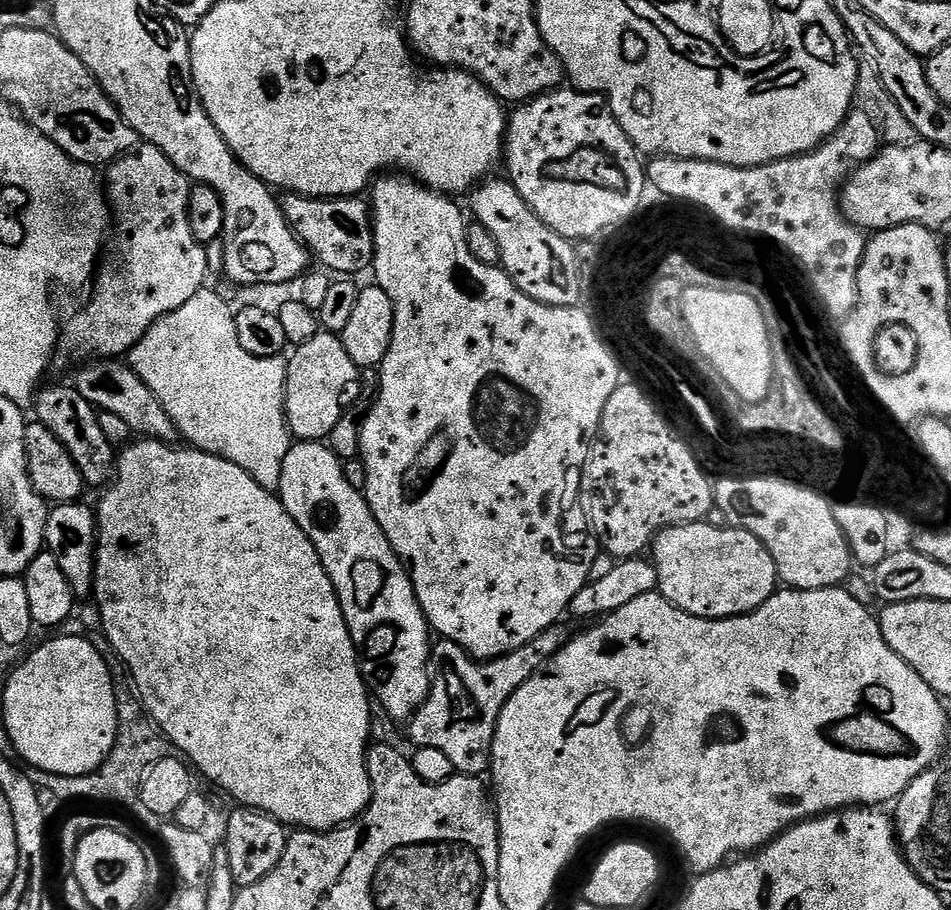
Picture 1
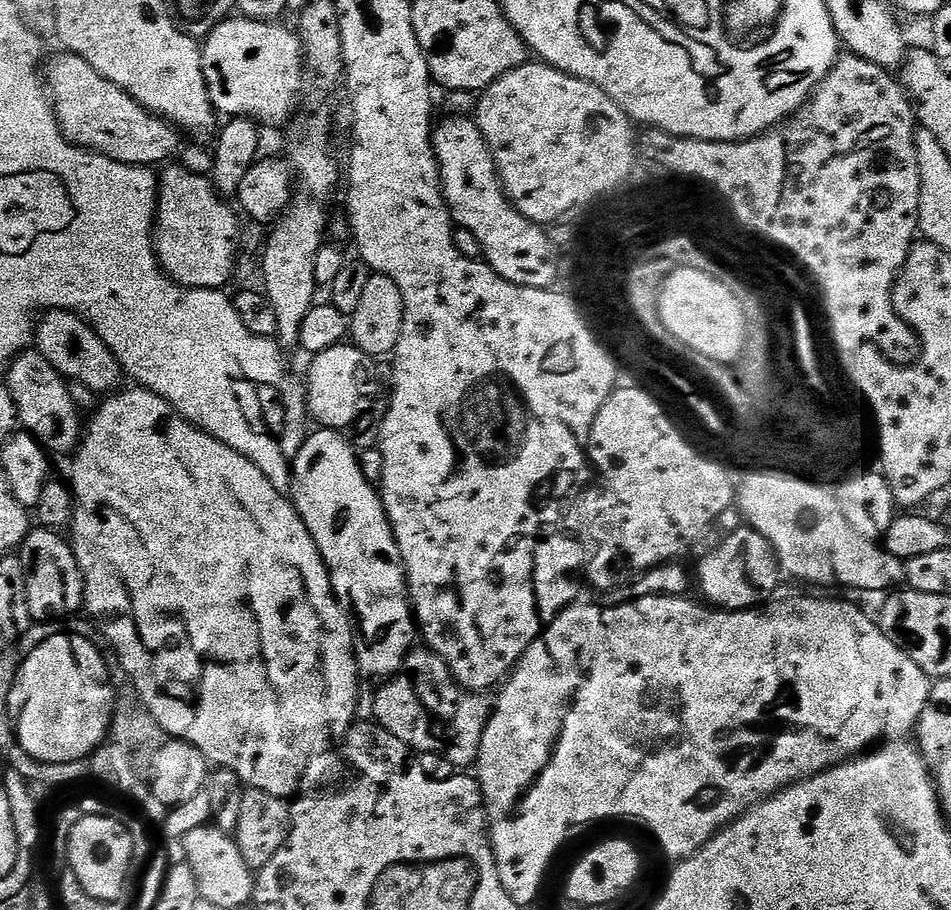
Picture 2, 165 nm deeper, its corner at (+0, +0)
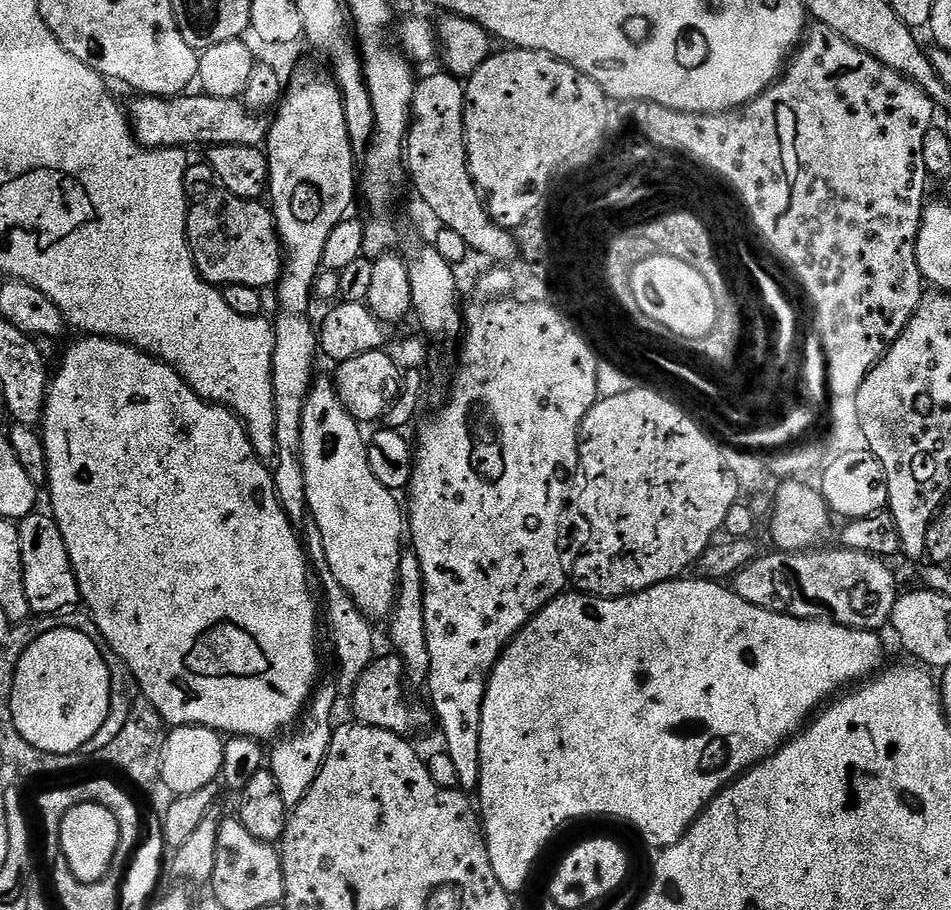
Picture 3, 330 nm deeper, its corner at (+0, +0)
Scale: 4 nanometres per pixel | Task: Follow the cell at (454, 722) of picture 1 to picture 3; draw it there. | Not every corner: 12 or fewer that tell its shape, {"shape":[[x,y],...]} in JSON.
{"shape":[[377,655],[350,695],[359,723],[413,738],[433,727],[412,705],[399,656]]}

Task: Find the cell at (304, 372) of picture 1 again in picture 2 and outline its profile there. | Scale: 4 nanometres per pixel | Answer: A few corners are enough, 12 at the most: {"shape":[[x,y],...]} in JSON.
{"shape":[[351,342],[315,353],[309,417],[351,429],[379,397],[377,361]]}

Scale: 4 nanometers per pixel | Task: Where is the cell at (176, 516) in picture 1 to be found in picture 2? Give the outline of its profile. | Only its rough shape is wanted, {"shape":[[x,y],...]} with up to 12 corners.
{"shape":[[149,388],[71,457],[84,608],[171,739],[339,778],[354,625],[288,496]]}

